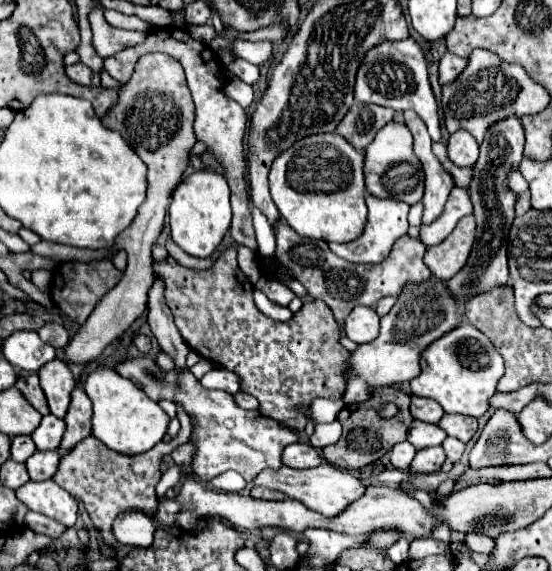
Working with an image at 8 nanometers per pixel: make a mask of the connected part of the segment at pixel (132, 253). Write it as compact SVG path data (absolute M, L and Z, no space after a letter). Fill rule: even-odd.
M148 53L148 55L140 57L132 79L126 85L122 85L118 105L110 109L110 113L102 119L102 123L108 129L118 131L148 167L148 197L140 205L136 219L130 223L130 227L126 227L116 237L114 245L110 248L89 250L44 240L30 248L35 254L52 257L60 262L88 263L111 260L120 250L127 253L127 266L123 272L123 278L104 295L102 301L92 311L92 315L88 317L86 325L76 333L76 337L66 347L66 357L68 357L68 361L74 361L74 363L86 363L86 361L96 359L104 351L104 347L110 345L112 341L116 341L146 309L148 289L154 283L150 251L156 245L156 239L162 231L172 189L178 185L178 181L188 165L188 151L196 143L194 129L192 129L194 103L192 103L192 97L190 97L190 91L186 85L182 65L164 53ZM148 273L150 273L150 283L146 283Z

